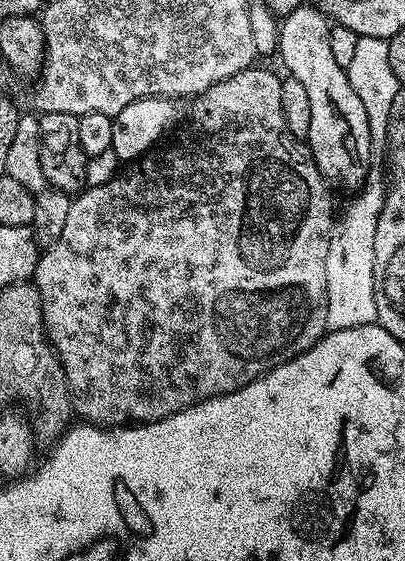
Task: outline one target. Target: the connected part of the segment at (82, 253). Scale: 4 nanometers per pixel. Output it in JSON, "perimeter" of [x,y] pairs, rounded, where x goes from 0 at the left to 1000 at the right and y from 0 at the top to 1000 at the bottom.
{"perimeter":[[[627,116],[600,123],[590,130],[580,130],[570,137],[560,137],[551,144],[541,144],[531,152],[521,152],[521,159],[511,159],[496,171],[474,178],[477,200],[467,205],[469,219],[459,234],[440,232],[435,235],[440,241],[432,242],[435,239],[430,239],[425,242],[425,248],[430,246],[427,255],[410,253],[405,258],[390,260],[385,266],[365,271],[363,280],[336,285],[333,294],[321,296],[328,299],[321,301],[319,312],[289,312],[281,319],[264,321],[262,326],[240,326],[232,333],[227,330],[212,332],[170,364],[170,371],[165,373],[165,401],[156,401],[156,415],[146,415],[138,430],[119,435],[99,449],[91,478],[77,503],[91,513],[91,520],[101,531],[101,556],[106,558],[106,572],[111,574],[111,602],[119,604],[133,626],[141,627],[141,633],[151,640],[151,656],[160,660],[160,670],[170,681],[170,709],[175,713],[178,731],[188,738],[193,733],[200,738],[198,745],[207,752],[272,765],[291,758],[316,756],[321,749],[336,750],[341,756],[380,754],[395,747],[407,747],[417,740],[442,736],[464,725],[479,725],[484,718],[499,718],[506,711],[519,711],[533,704],[558,704],[600,686],[610,686],[620,679],[630,679],[644,668],[654,668],[669,658],[679,658],[689,649],[701,647],[704,642],[723,640],[738,629],[768,622],[783,613],[785,604],[805,595],[807,480],[802,474],[807,472],[812,419],[822,412],[827,396],[822,355],[812,349],[817,333],[788,308],[788,301],[778,294],[770,276],[763,275],[756,257],[746,250],[731,248],[714,235],[709,223],[699,216],[699,187],[689,180],[694,144],[696,135],[691,132],[681,134],[679,128],[662,127],[654,119]]]}

